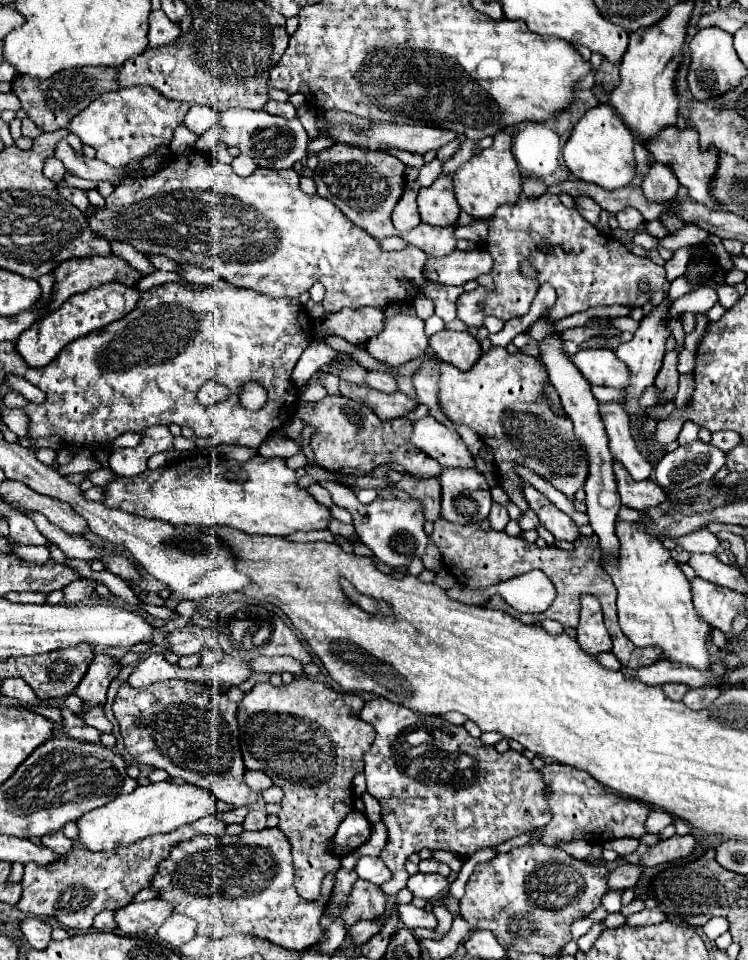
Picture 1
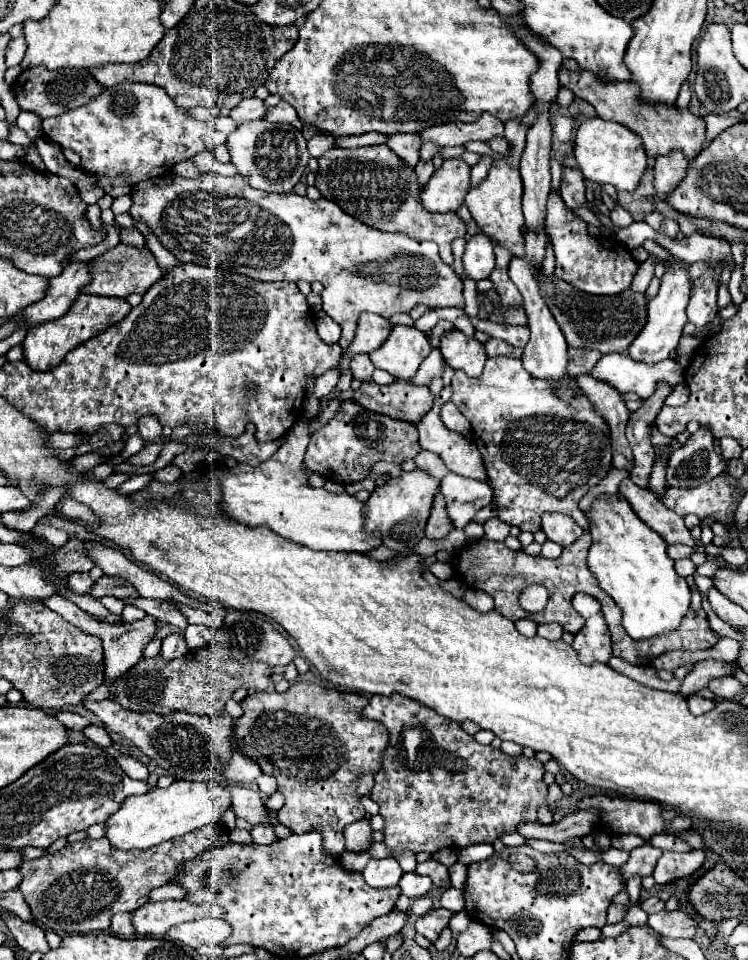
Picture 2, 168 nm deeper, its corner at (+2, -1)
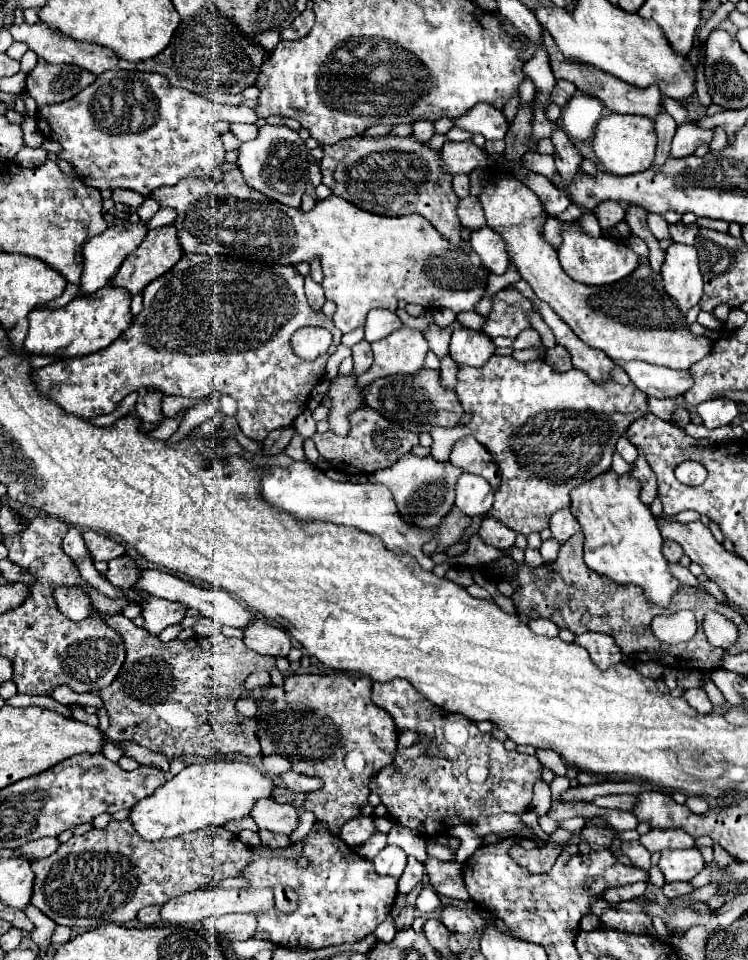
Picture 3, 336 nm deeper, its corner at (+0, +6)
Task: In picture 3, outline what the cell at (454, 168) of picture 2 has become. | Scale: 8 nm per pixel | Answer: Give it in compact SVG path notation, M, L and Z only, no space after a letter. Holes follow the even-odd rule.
M472 140L466 142L446 142L440 150L442 170L448 176L456 174L470 174L474 168L486 166L486 152L472 144Z

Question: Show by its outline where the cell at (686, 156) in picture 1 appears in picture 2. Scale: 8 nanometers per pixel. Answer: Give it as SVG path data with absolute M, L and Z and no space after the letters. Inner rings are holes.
M560 65L558 69L558 79L560 85L570 89L576 97L588 101L600 119L606 121L616 121L620 125L626 125L634 133L638 133L646 145L646 153L650 157L666 155L672 149L682 149L688 159L694 159L704 147L706 147L706 123L702 117L692 115L688 109L678 109L676 105L666 105L666 103L652 103L644 101L640 87L636 83L614 83L614 85L604 85L594 79L588 81L588 71L584 69L568 69Z

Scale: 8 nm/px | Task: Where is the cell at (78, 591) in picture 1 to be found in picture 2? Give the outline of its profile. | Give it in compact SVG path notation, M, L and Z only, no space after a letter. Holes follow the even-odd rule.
M108 575L98 579L98 583L90 591L90 595L98 597L98 599L104 597L104 595L112 595L112 597L118 597L118 599L122 599L122 597L138 597L136 589L130 583L126 583L126 579L108 577Z

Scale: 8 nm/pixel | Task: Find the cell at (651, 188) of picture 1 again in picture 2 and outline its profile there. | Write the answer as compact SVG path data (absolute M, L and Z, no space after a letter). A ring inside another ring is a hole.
M674 149L668 155L660 155L654 165L654 187L658 193L670 193L686 175L688 157Z

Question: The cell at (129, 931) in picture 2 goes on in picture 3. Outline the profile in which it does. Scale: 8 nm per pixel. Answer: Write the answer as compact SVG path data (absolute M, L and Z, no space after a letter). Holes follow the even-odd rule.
M146 906L144 910L140 910L140 914L136 914L136 920L144 926L154 926L160 922L160 906Z

